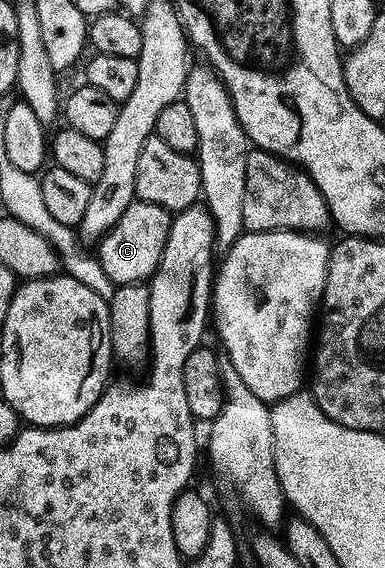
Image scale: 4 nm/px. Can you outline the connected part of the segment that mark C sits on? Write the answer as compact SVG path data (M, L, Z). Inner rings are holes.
M137 200L122 215L117 226L100 241L97 259L116 287L146 283L160 266L171 233L172 213L164 208Z

